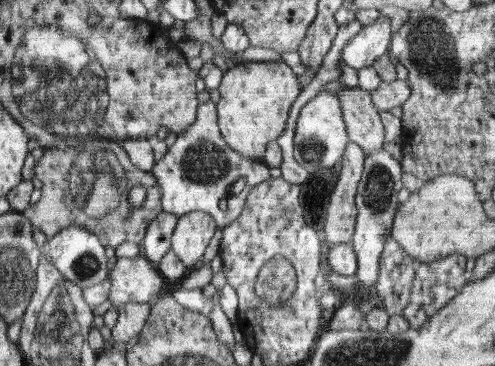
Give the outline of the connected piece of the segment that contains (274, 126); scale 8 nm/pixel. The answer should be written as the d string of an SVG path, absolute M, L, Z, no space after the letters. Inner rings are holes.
M247 61L223 74L219 91L217 122L227 146L242 157L262 161L268 144L284 133L291 107L302 89L298 76L284 61Z

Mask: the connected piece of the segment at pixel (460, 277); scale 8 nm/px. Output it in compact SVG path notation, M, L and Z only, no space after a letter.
M450 255L430 263L418 263L416 275L412 280L410 301L404 307L403 315L409 322L409 328L418 330L434 313L446 306L458 291L468 283L470 274L466 272L466 257L463 255Z

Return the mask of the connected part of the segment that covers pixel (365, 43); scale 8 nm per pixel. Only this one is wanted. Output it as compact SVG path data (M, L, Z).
M381 15L350 38L350 43L346 43L342 51L342 62L358 71L372 67L382 53L389 52L391 33L390 18Z

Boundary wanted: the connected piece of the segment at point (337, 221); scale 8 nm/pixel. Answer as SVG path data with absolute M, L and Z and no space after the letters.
M348 142L342 158L342 170L326 210L324 235L331 246L351 242L354 235L357 222L355 196L365 171L365 156L358 144Z

